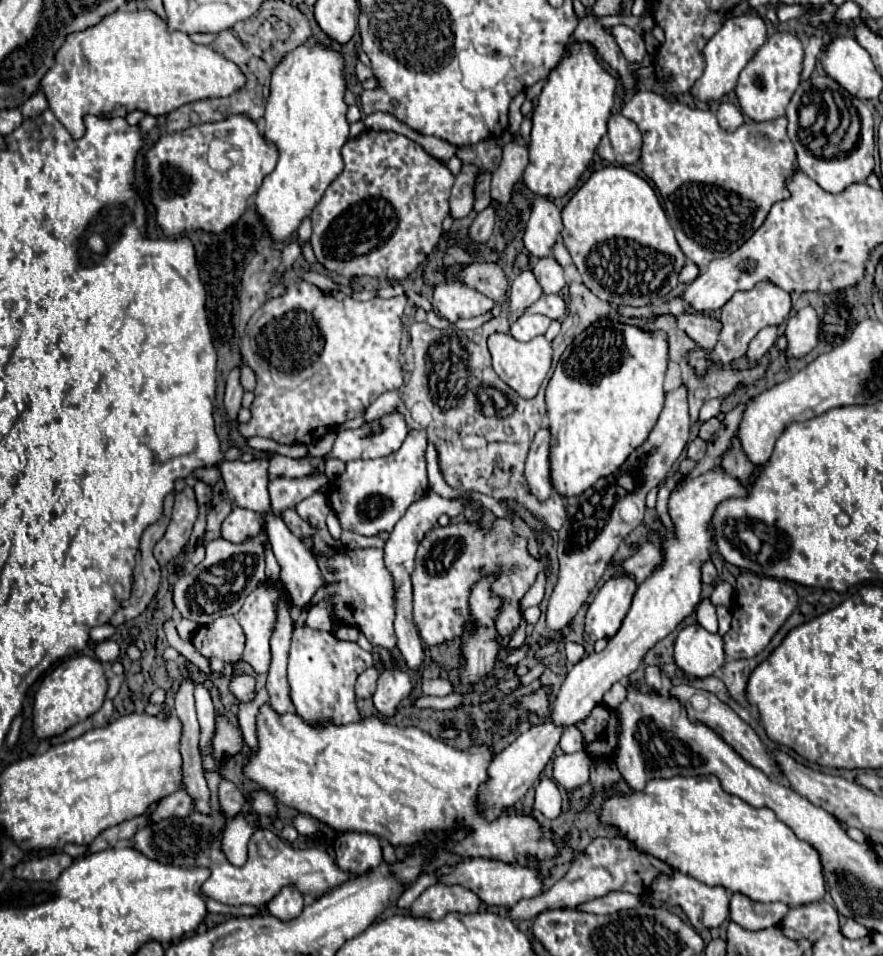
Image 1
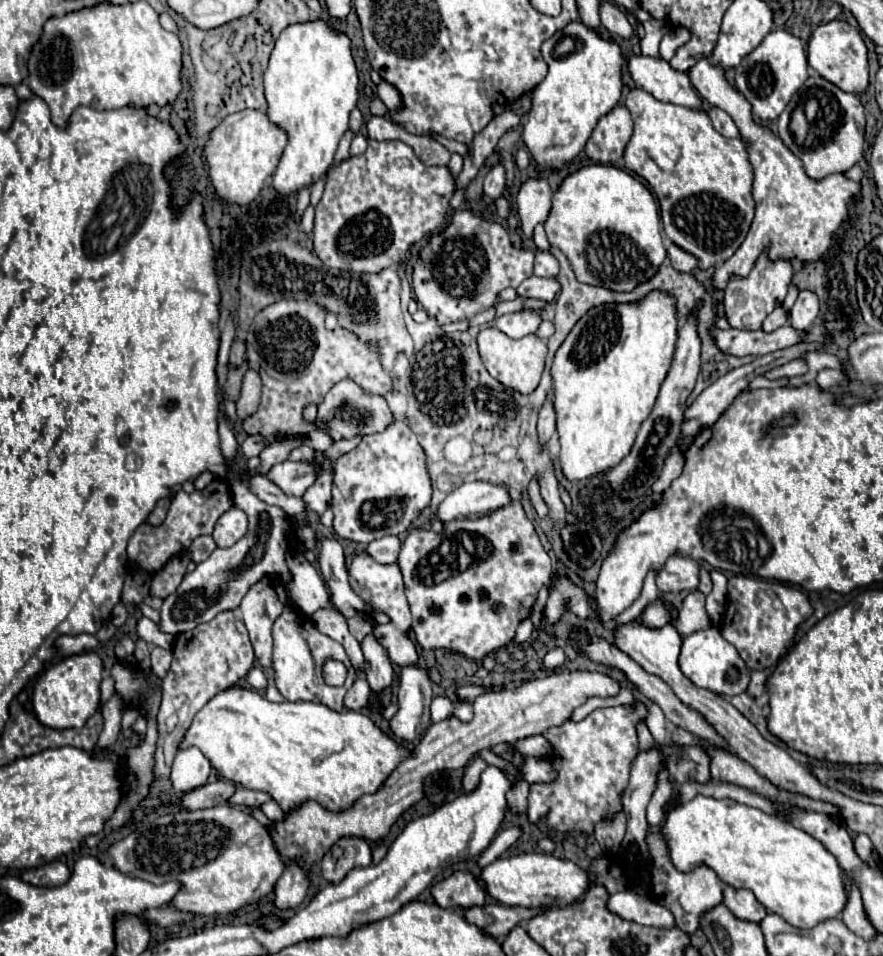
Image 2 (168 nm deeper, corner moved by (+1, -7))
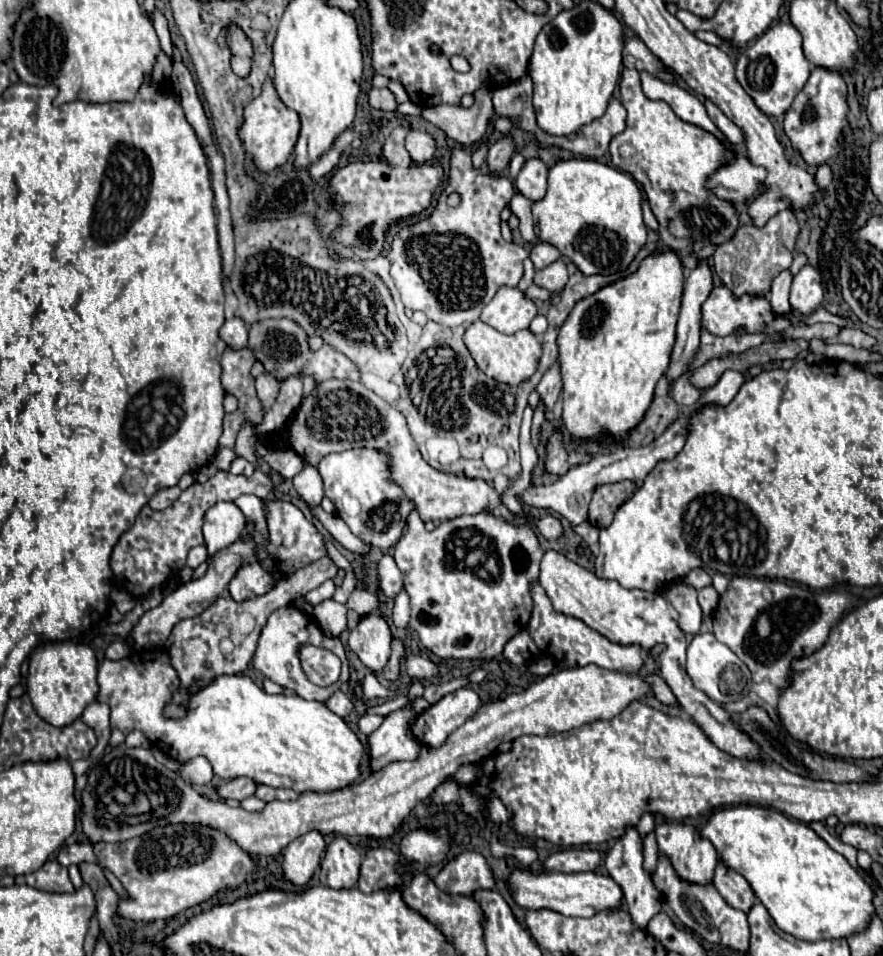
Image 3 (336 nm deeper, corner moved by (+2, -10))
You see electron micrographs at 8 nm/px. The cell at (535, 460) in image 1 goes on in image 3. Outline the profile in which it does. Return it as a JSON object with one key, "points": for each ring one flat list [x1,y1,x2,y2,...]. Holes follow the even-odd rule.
{"points":[[555,363,541,379,541,383,537,385,537,393,541,397,541,403,545,405,545,411,553,411,553,405,559,397,561,391,561,373,559,373,559,365]]}

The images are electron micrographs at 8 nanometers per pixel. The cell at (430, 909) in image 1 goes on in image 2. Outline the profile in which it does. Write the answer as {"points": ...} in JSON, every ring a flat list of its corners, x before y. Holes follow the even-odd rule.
{"points":[[456,870,432,886,432,896,444,908,468,908,484,904,484,888,472,872]]}

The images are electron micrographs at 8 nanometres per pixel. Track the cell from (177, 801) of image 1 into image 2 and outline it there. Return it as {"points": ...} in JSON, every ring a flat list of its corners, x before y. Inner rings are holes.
{"points":[[214,780,184,794,180,806,184,806,186,810,212,808,218,804,226,804,234,792,236,792,236,784,226,782,226,780]]}

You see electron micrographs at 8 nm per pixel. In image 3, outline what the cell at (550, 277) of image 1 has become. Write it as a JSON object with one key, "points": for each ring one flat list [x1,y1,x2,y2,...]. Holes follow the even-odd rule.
{"points":[[535,243,531,249,531,261,535,265,535,271,545,269,547,265,555,263,559,257,561,253,553,245,547,245,547,243]]}

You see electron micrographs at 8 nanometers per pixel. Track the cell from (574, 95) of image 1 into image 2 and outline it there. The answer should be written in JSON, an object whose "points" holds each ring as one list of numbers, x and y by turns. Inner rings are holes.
{"points":[[580,20,570,22,566,28,562,28,560,32,544,40,540,52,542,52,544,62,548,64,548,74,534,88,532,110,526,116,522,140,528,146,538,168,560,168,568,164,578,152,584,150,584,142,590,138,596,122,618,104,620,92,622,92,624,56,622,56,620,46,614,40,604,40,600,32,584,26]]}

